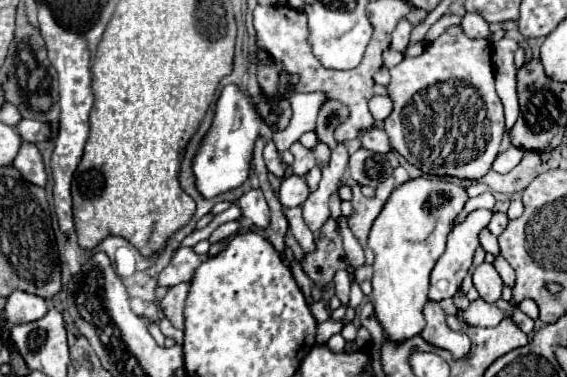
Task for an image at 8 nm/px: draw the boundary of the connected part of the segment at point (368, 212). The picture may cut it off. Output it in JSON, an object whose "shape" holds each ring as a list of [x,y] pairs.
{"shape":[[[387,177],[379,187],[377,187],[377,195],[373,199],[367,199],[363,193],[361,193],[361,187],[355,185],[351,187],[353,191],[353,199],[351,199],[351,205],[353,205],[353,213],[347,217],[347,225],[351,227],[353,235],[357,237],[357,241],[361,243],[363,251],[365,251],[365,263],[367,265],[373,265],[373,251],[367,247],[367,235],[369,235],[369,229],[373,225],[373,221],[377,219],[377,215],[381,213],[383,205],[387,203],[391,191],[395,189],[395,179],[393,177]]]}

